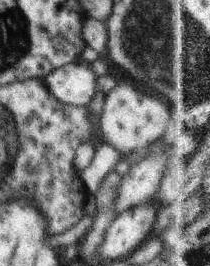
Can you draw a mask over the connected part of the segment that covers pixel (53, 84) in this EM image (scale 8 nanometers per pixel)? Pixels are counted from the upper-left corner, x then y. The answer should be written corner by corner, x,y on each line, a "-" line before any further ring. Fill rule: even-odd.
80,60
65,67
54,68
43,77
49,93
61,103
72,106
87,106
97,91
97,79
90,62

